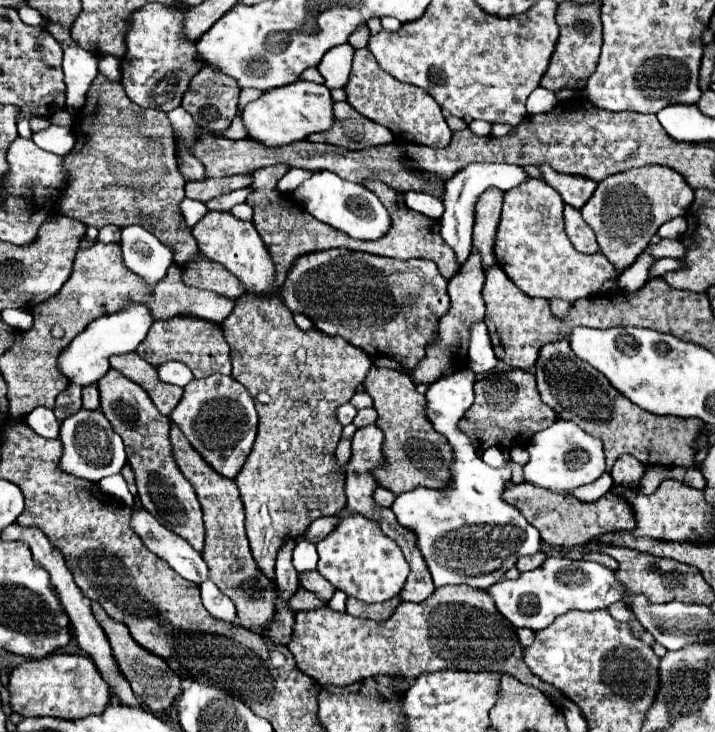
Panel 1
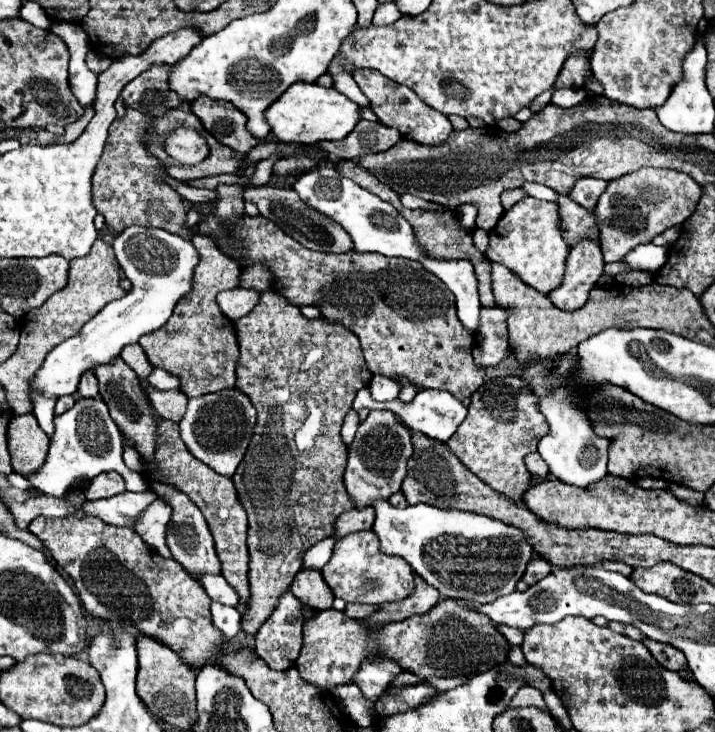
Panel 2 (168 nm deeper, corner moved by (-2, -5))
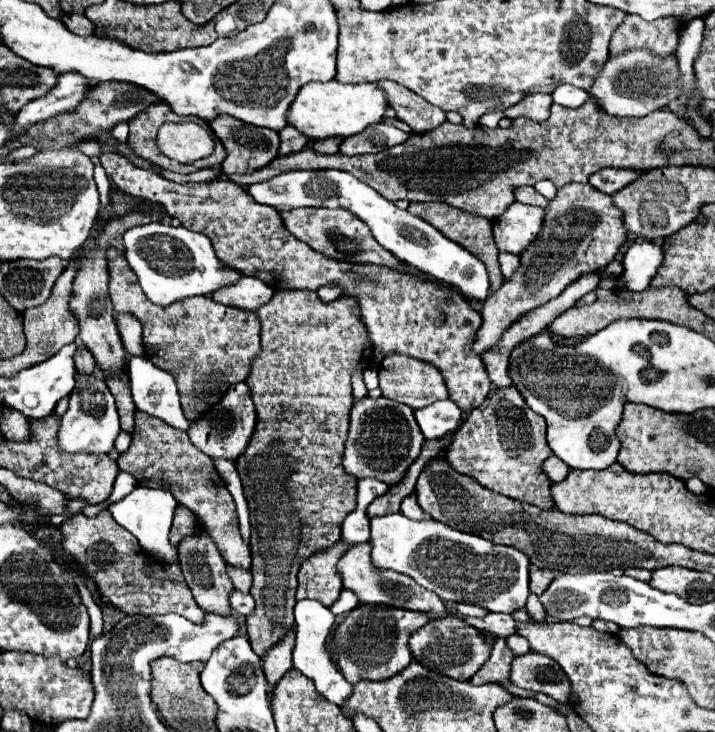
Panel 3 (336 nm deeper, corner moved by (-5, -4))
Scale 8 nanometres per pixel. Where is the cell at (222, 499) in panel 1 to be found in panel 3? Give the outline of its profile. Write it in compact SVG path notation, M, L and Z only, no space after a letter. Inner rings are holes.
M137 410L133 442L127 448L127 452L119 456L117 464L119 470L129 472L137 480L137 486L169 490L181 506L189 508L201 520L209 536L215 540L227 564L239 568L251 566L249 546L243 542L237 526L235 502L229 490L225 488L223 480L219 478L213 460L207 458L207 454L203 454L201 450L195 450L195 446L191 446L191 440L183 430L171 428L163 420Z

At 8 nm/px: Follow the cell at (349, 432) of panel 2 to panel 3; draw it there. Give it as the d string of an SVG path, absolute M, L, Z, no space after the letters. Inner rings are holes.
M357 370L357 374L353 376L353 396L355 396L355 400L361 400L367 396L367 388L363 384L363 372L361 370Z

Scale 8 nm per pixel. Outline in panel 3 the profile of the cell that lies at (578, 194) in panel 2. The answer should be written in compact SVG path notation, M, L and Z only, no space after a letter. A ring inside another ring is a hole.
M603 168L589 178L589 184L601 190L603 194L615 194L623 190L627 184L635 182L645 170L631 170L631 168Z

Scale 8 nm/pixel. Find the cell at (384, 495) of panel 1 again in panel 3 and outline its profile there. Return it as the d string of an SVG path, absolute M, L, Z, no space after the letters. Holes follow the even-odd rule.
M407 496L407 498L403 500L401 512L403 512L407 518L411 518L411 520L423 520L423 518L425 518L421 506L417 506L417 502L415 502L415 496Z

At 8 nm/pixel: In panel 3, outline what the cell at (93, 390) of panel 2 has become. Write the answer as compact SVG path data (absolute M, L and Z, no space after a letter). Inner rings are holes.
M79 346L79 354L75 354L75 368L83 374L93 374L95 358L91 358L91 352L85 346Z

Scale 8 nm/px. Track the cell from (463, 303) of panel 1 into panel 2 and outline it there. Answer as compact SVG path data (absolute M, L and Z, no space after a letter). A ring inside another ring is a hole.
M474 229L474 231L472 231L472 239L474 239L474 243L476 243L476 249L484 255L486 249L488 249L488 231L484 231L484 229Z

